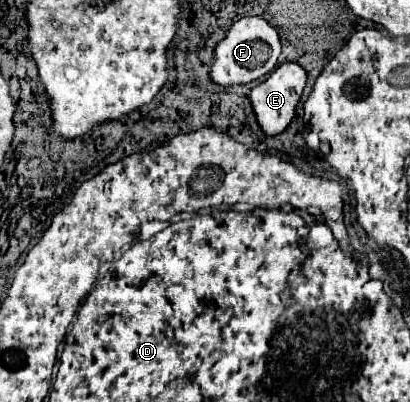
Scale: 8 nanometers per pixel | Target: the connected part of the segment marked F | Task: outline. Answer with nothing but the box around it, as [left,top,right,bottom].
[209,17,281,85]

